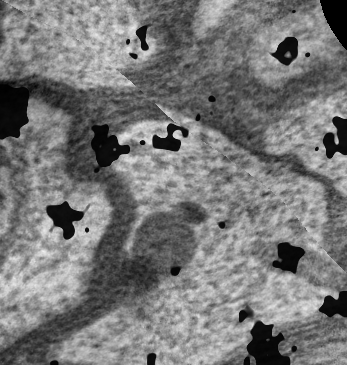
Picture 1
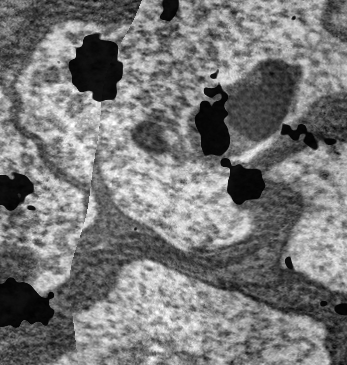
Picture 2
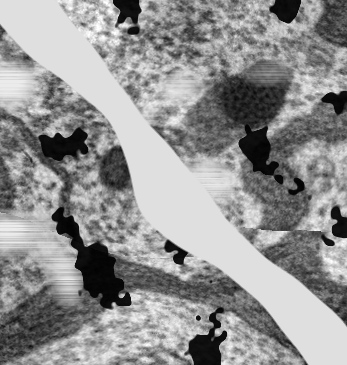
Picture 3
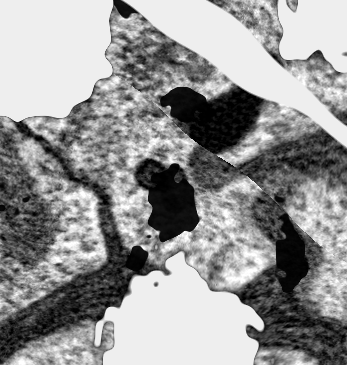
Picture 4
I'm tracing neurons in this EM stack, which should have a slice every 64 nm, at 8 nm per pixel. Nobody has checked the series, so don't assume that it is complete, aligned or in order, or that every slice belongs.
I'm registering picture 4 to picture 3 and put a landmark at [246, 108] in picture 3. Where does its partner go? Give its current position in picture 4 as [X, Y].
[210, 135]

